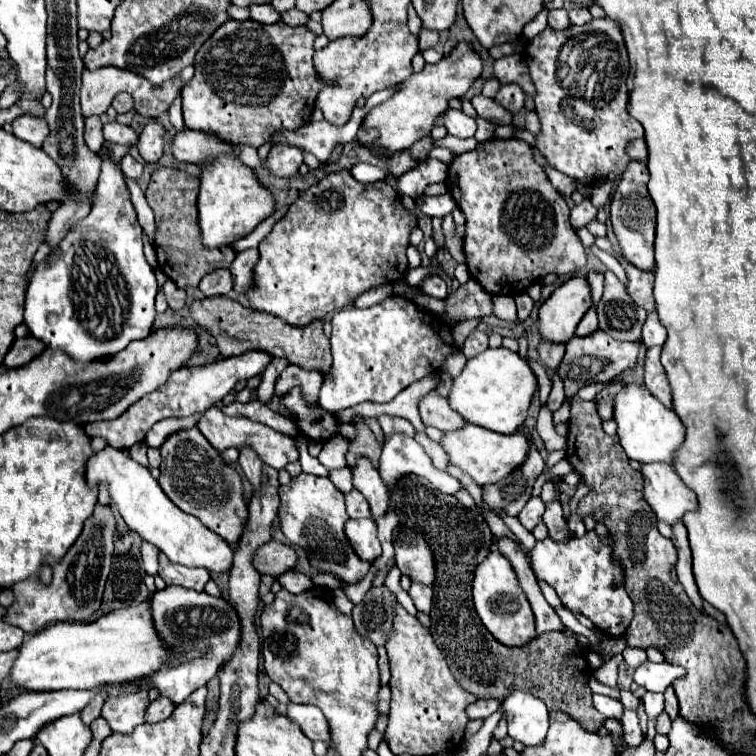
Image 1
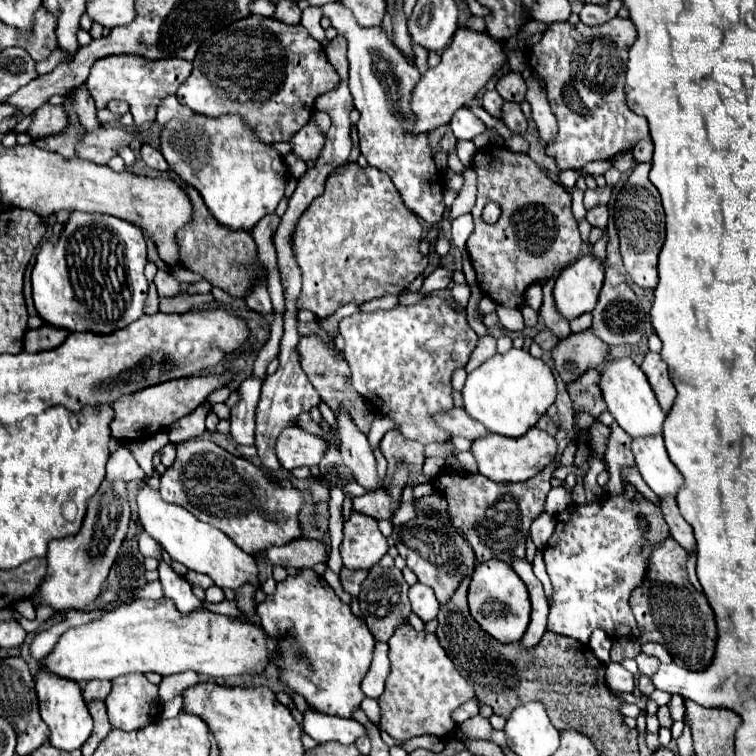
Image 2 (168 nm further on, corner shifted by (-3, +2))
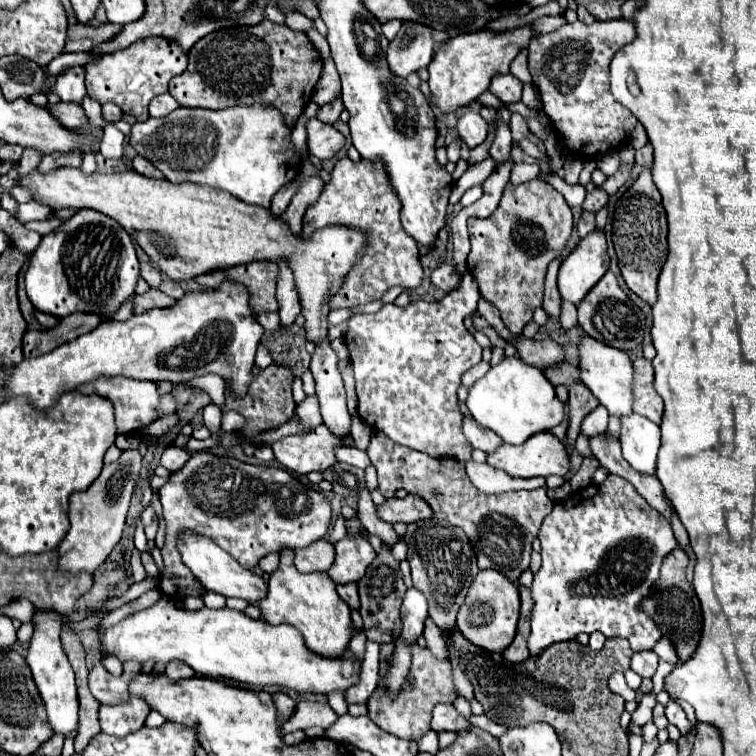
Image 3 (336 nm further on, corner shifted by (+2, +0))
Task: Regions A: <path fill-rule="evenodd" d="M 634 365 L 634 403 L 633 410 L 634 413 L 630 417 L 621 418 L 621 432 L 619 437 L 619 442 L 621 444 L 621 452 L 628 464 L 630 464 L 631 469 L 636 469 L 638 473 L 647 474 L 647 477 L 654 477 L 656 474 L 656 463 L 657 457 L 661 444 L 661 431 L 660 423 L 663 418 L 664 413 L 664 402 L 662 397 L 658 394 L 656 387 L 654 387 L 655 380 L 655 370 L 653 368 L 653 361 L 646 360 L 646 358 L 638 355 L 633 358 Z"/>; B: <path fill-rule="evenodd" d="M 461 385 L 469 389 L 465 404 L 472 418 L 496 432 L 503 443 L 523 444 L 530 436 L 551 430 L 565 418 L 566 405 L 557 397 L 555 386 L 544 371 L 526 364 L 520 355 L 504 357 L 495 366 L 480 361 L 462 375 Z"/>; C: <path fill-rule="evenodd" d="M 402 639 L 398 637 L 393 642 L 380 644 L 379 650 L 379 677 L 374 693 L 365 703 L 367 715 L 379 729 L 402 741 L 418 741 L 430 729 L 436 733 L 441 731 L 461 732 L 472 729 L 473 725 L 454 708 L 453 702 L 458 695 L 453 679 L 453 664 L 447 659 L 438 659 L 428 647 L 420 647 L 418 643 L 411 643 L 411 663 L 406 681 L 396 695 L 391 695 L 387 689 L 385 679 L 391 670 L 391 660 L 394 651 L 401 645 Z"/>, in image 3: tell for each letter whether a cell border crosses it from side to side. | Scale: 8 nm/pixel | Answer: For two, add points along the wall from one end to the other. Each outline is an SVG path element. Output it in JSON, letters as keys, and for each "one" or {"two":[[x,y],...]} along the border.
{"A":{"two":[[634,413],[644,415],[658,425]]},"B":{"two":[[491,366],[480,377],[468,388]]},"C":{"two":[[452,704],[439,703],[431,711],[431,728]]}}

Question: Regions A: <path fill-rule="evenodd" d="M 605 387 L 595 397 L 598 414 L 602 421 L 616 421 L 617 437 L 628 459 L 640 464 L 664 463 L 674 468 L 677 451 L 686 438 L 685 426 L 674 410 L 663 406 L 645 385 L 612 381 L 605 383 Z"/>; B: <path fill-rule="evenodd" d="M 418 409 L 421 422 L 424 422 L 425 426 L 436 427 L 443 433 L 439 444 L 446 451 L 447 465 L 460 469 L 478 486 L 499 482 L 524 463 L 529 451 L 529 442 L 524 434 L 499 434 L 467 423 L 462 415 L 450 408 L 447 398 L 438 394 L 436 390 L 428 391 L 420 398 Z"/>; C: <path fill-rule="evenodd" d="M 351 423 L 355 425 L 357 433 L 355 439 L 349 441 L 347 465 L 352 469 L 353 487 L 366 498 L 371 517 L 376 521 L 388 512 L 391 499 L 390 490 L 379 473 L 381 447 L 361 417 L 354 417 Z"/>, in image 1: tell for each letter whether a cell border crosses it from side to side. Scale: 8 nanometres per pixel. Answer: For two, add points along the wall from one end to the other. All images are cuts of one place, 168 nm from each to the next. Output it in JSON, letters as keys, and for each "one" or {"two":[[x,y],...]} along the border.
{"A":{"two":[[625,382],[613,400],[613,418]]},"B":{"two":[[466,423],[457,429],[442,432]]},"C":{"two":[[353,469],[360,457],[365,457],[378,469]]}}

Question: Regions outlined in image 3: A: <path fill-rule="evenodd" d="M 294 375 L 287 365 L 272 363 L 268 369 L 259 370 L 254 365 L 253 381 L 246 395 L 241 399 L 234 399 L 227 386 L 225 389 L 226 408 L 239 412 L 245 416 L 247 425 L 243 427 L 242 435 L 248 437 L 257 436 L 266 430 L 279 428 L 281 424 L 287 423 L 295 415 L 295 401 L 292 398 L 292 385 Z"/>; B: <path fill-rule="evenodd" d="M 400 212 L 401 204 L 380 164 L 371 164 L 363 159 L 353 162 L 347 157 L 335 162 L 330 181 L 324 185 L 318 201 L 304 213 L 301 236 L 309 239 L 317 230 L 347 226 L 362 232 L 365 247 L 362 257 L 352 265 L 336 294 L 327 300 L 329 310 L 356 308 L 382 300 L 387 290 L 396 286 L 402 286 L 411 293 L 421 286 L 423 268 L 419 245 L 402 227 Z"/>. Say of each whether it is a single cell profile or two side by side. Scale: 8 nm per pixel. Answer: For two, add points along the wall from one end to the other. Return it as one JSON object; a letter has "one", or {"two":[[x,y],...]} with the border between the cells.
{"A":"one","B":"one"}

